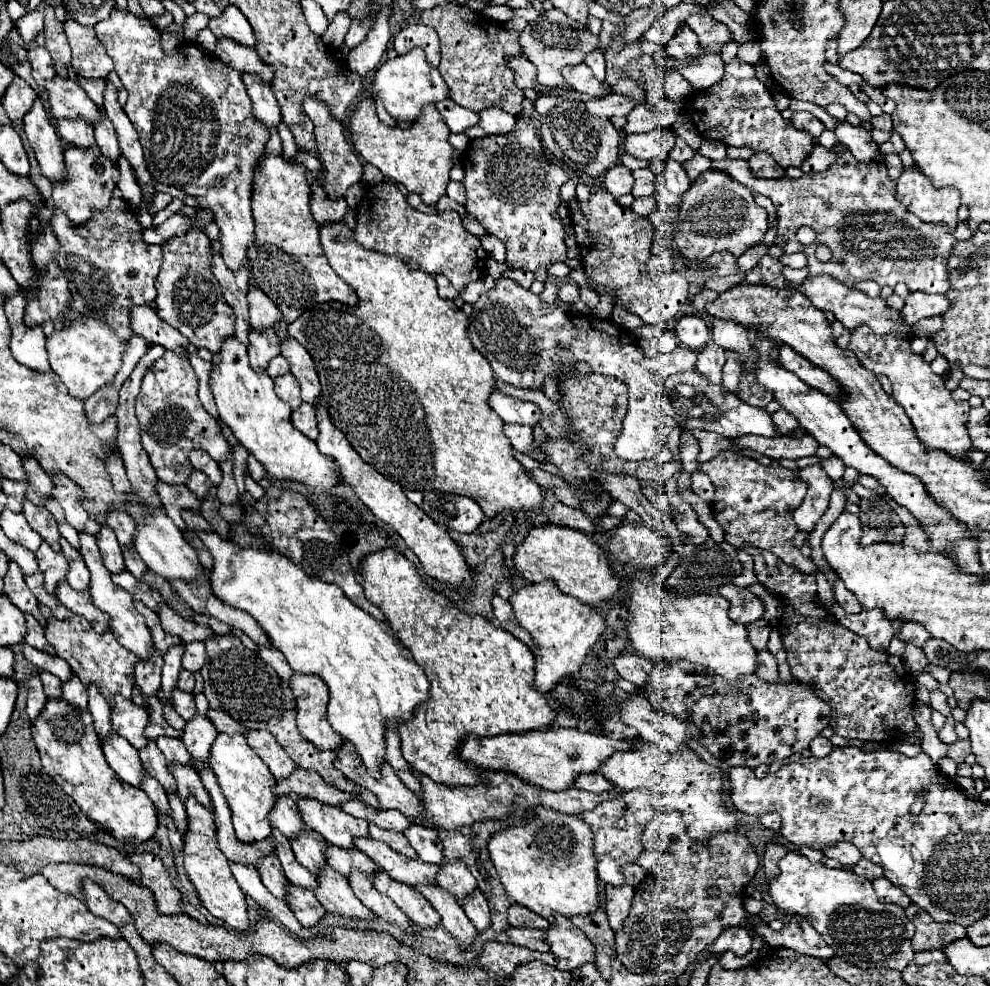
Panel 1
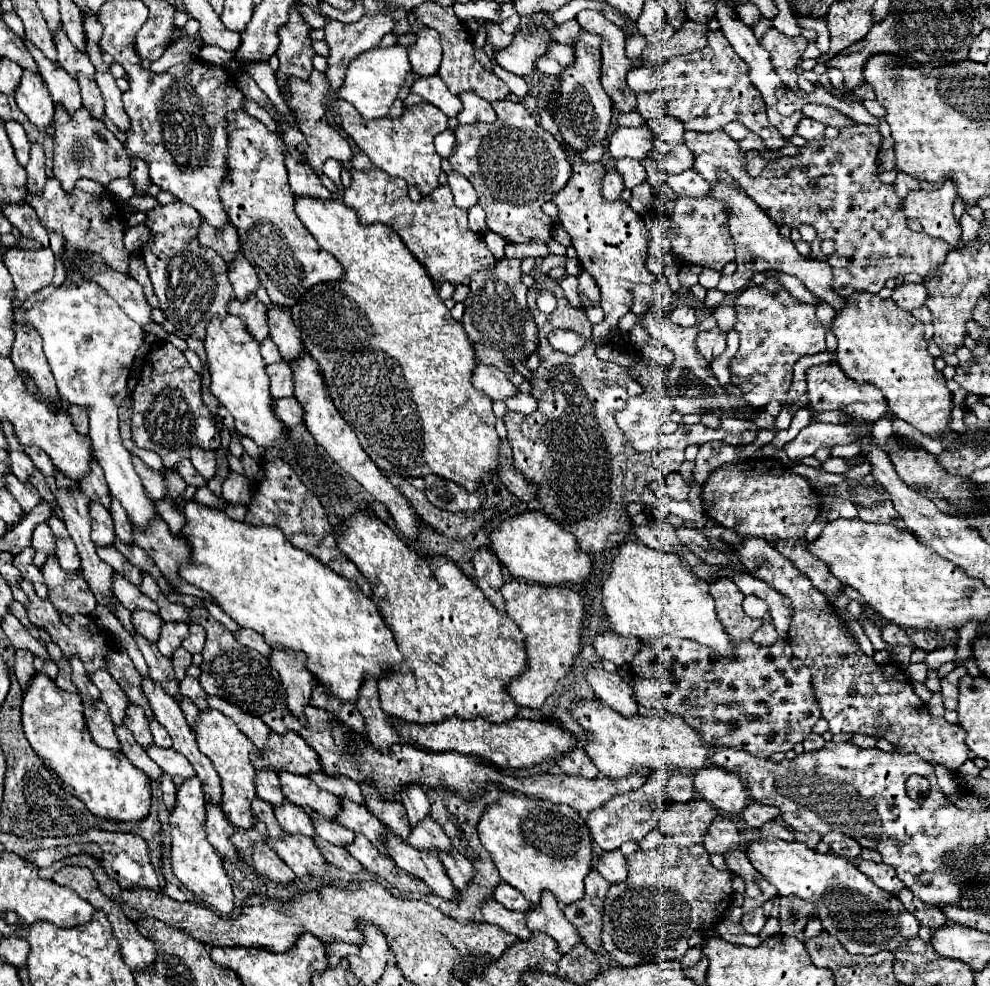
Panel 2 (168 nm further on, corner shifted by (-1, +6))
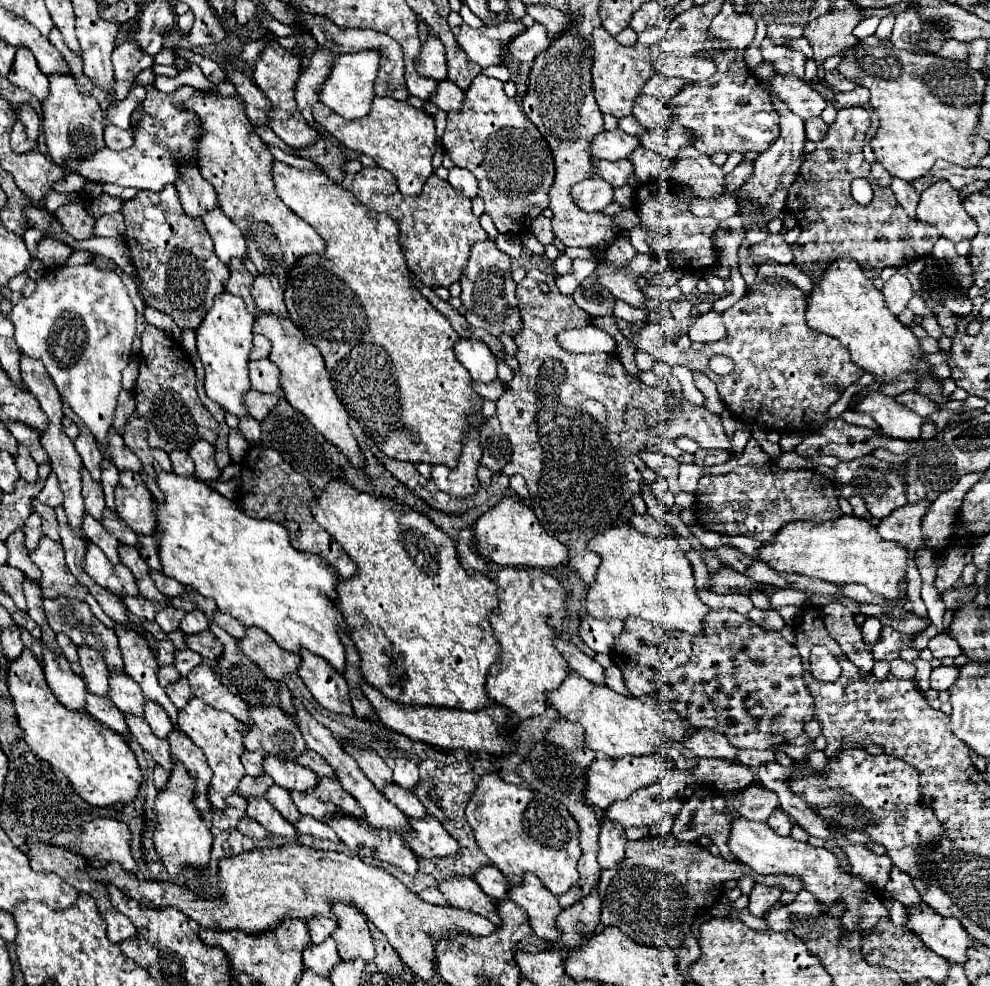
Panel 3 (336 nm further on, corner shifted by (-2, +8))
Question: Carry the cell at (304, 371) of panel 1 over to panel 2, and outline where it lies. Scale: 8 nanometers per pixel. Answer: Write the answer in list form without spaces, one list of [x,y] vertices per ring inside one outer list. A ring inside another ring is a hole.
[[[276,304],[268,310],[268,328],[270,328],[270,338],[274,340],[274,344],[278,346],[280,354],[284,358],[292,360],[304,350],[302,340],[300,340],[300,332],[292,322],[290,312],[284,310],[282,306]]]

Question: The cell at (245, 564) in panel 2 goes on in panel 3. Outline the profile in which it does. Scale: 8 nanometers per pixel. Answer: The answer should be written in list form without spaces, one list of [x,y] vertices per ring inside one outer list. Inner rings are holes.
[[[155,464],[155,472],[157,472],[157,482],[159,482],[159,488],[163,490],[165,494],[165,502],[163,504],[157,504],[157,528],[163,530],[161,538],[159,538],[159,558],[161,558],[161,564],[163,564],[163,574],[169,576],[169,578],[175,578],[177,582],[181,584],[189,584],[193,586],[201,596],[205,598],[211,598],[215,600],[217,608],[225,614],[231,614],[233,618],[237,618],[239,622],[243,622],[247,628],[251,626],[257,626],[261,630],[265,630],[281,648],[289,650],[289,652],[295,652],[299,654],[301,648],[307,648],[309,652],[329,660],[329,664],[339,672],[339,674],[345,674],[345,646],[341,642],[341,636],[339,636],[339,630],[343,630],[345,634],[349,634],[349,626],[345,622],[345,616],[341,614],[341,602],[339,602],[339,596],[337,596],[337,582],[341,580],[341,576],[337,574],[337,570],[329,568],[329,564],[317,556],[317,554],[311,554],[311,552],[301,552],[301,550],[295,550],[291,544],[289,544],[289,538],[287,538],[287,532],[281,524],[277,522],[271,522],[271,520],[257,520],[257,518],[249,518],[247,514],[243,514],[231,500],[223,498],[221,494],[217,494],[213,488],[209,488],[207,484],[203,484],[201,480],[197,478],[183,478],[183,476],[177,476],[177,474],[169,474],[169,472],[163,472],[161,468],[157,468]]]

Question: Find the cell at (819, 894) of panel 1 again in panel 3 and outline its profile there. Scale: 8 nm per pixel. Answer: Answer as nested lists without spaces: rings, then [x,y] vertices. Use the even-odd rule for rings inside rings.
[[[735,818],[731,824],[729,848],[739,862],[751,866],[757,874],[797,876],[803,882],[803,888],[809,890],[827,908],[843,904],[843,916],[839,920],[845,932],[873,932],[879,920],[889,918],[879,892],[875,888],[869,888],[859,876],[851,876],[849,872],[845,872],[837,856],[827,848],[815,848],[811,844],[797,842],[791,836],[781,838],[767,826],[767,822],[751,822],[741,818]]]

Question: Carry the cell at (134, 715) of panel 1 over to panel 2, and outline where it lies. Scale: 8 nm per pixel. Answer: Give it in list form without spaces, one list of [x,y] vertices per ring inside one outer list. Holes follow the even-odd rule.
[[[98,670],[96,674],[90,676],[90,680],[98,686],[100,700],[108,706],[112,722],[116,726],[120,726],[122,718],[124,718],[124,710],[128,706],[128,696],[124,694],[124,690],[116,684],[116,680],[106,670]]]

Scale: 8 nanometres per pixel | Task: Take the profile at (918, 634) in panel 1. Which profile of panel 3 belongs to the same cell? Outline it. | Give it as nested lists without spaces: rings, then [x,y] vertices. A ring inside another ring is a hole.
[[[885,626],[885,628],[881,630],[879,640],[873,644],[871,654],[873,654],[875,660],[891,662],[891,660],[899,658],[899,652],[901,652],[901,648],[905,646],[905,642],[907,642],[907,636],[905,636],[905,634],[893,630],[891,626]]]

